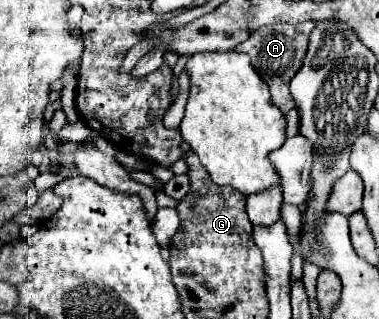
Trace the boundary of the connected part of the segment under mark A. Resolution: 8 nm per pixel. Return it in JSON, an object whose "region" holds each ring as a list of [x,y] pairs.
{"region":[[[303,22],[297,26],[289,26],[289,24],[277,24],[273,28],[261,28],[255,30],[249,40],[245,40],[241,46],[237,46],[235,50],[245,52],[251,56],[251,64],[257,70],[257,74],[261,74],[263,82],[269,86],[269,90],[273,90],[271,100],[273,104],[287,114],[289,110],[293,110],[293,98],[289,94],[289,82],[291,78],[297,74],[297,70],[303,64],[303,56],[307,52],[307,42],[309,42],[309,34],[315,28],[315,22]]]}

